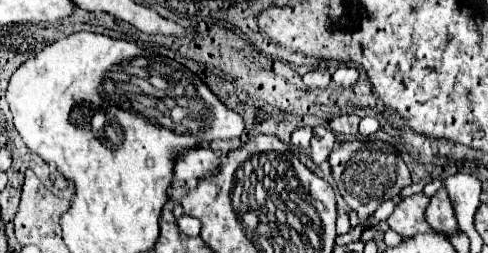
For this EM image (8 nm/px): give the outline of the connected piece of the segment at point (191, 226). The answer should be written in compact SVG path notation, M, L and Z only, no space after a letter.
M184 214L178 218L178 228L180 228L180 232L188 234L189 237L197 237L200 235L201 223L196 222L196 218L190 218Z

